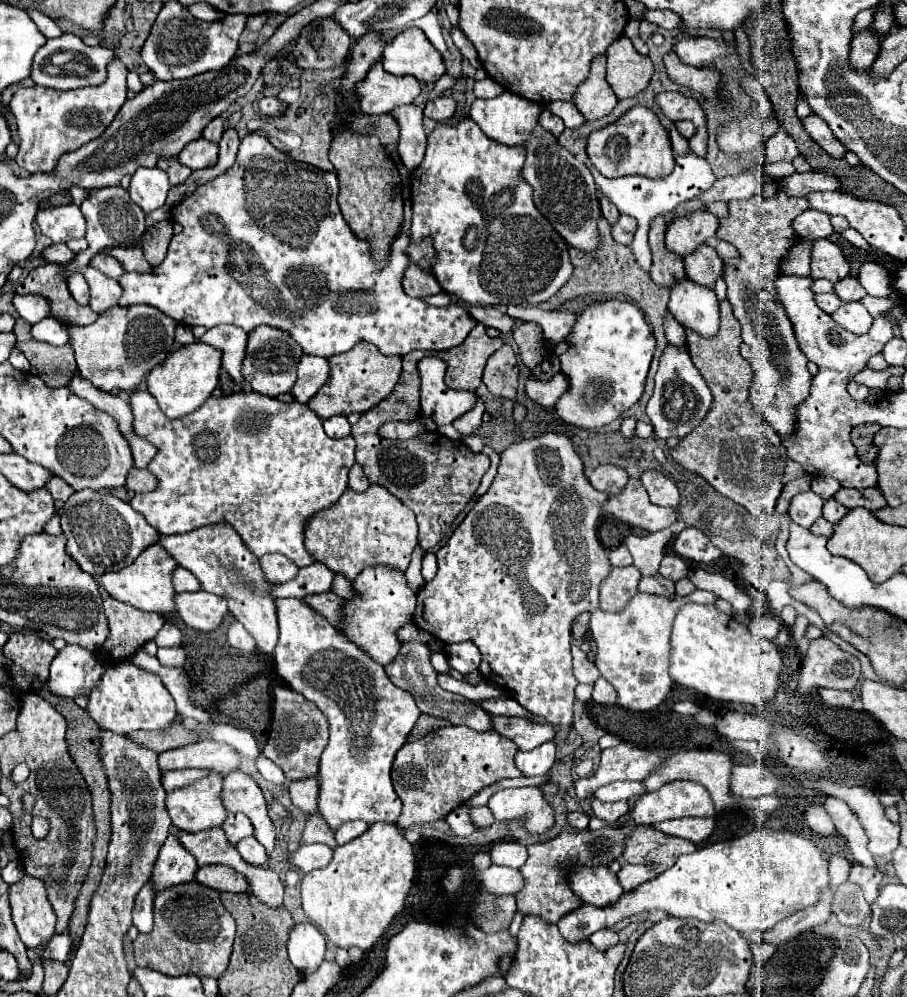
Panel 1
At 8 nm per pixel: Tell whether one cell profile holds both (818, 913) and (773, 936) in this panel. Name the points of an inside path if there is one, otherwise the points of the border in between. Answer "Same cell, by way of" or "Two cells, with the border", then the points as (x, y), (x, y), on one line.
Same cell, by way of (791, 929)

